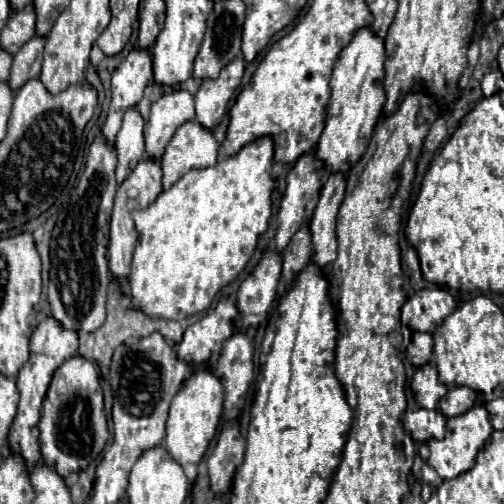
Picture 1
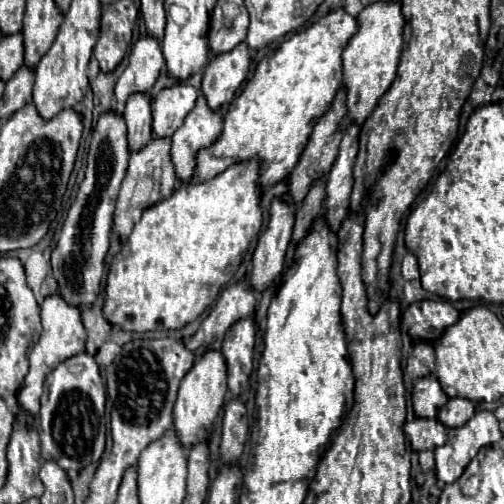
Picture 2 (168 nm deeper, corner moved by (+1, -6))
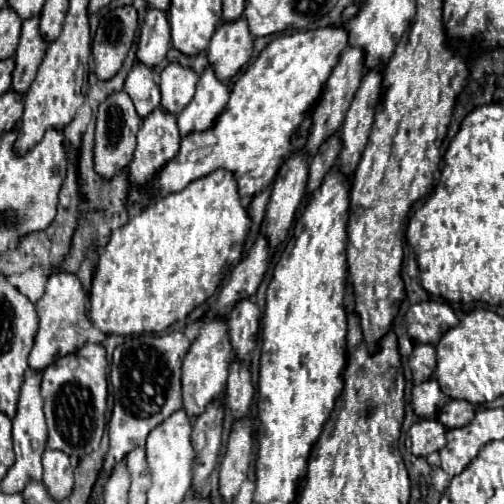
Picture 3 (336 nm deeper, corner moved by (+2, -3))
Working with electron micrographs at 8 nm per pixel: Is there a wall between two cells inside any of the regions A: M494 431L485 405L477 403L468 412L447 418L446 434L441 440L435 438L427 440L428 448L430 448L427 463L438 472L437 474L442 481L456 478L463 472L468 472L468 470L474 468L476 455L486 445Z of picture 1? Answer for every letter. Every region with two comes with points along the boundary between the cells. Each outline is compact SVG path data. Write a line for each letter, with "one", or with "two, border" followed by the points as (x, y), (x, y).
A: one

